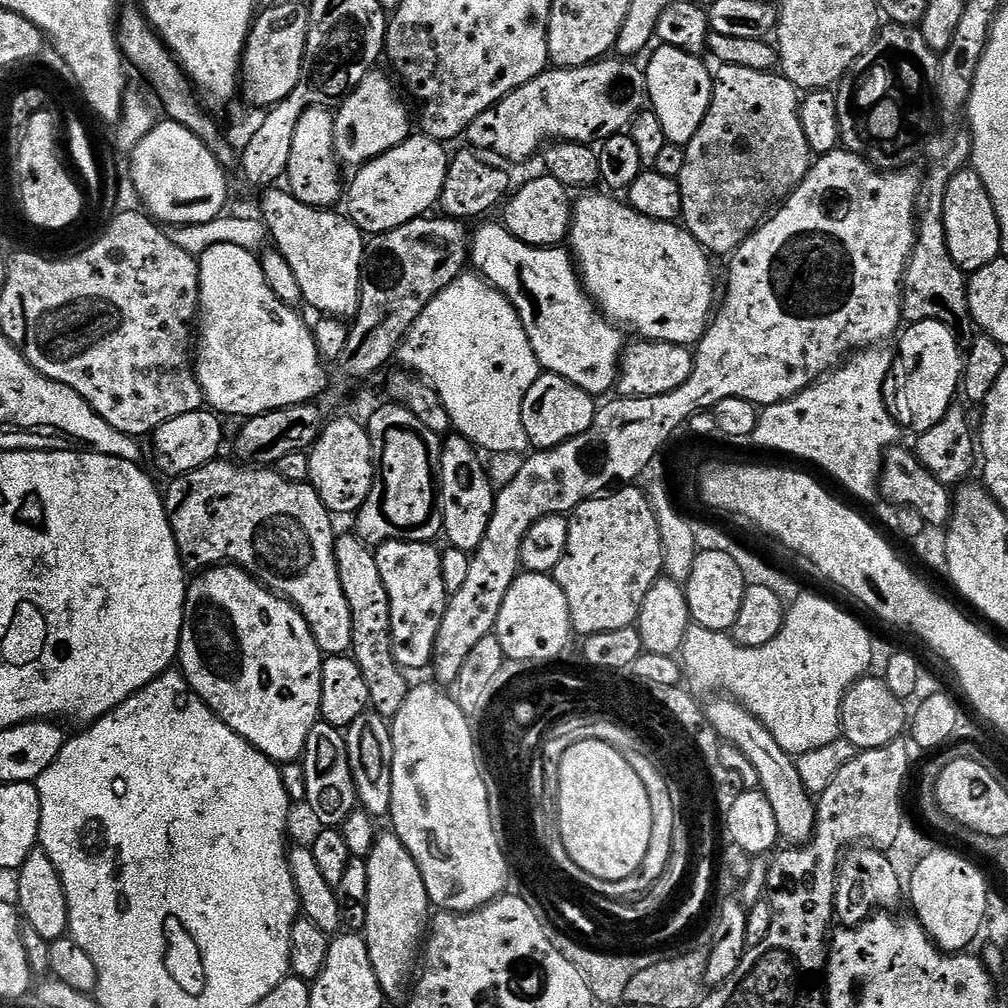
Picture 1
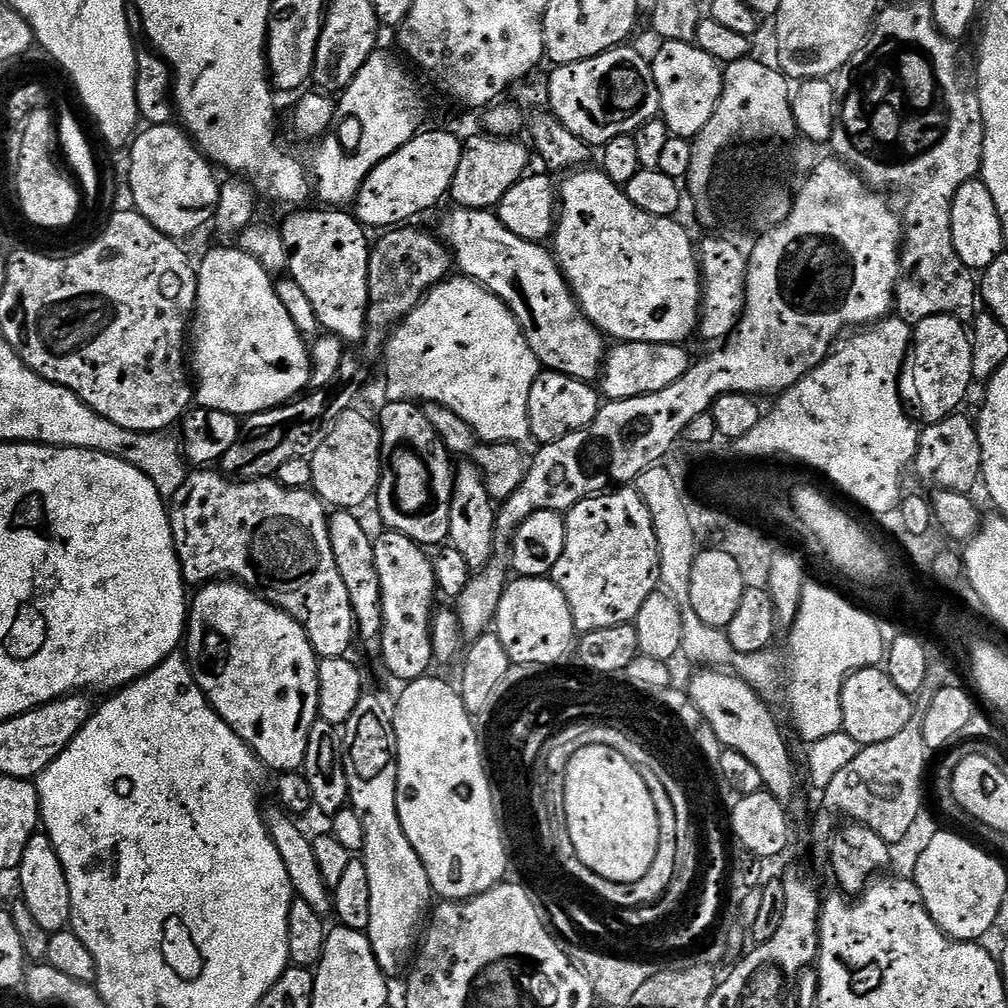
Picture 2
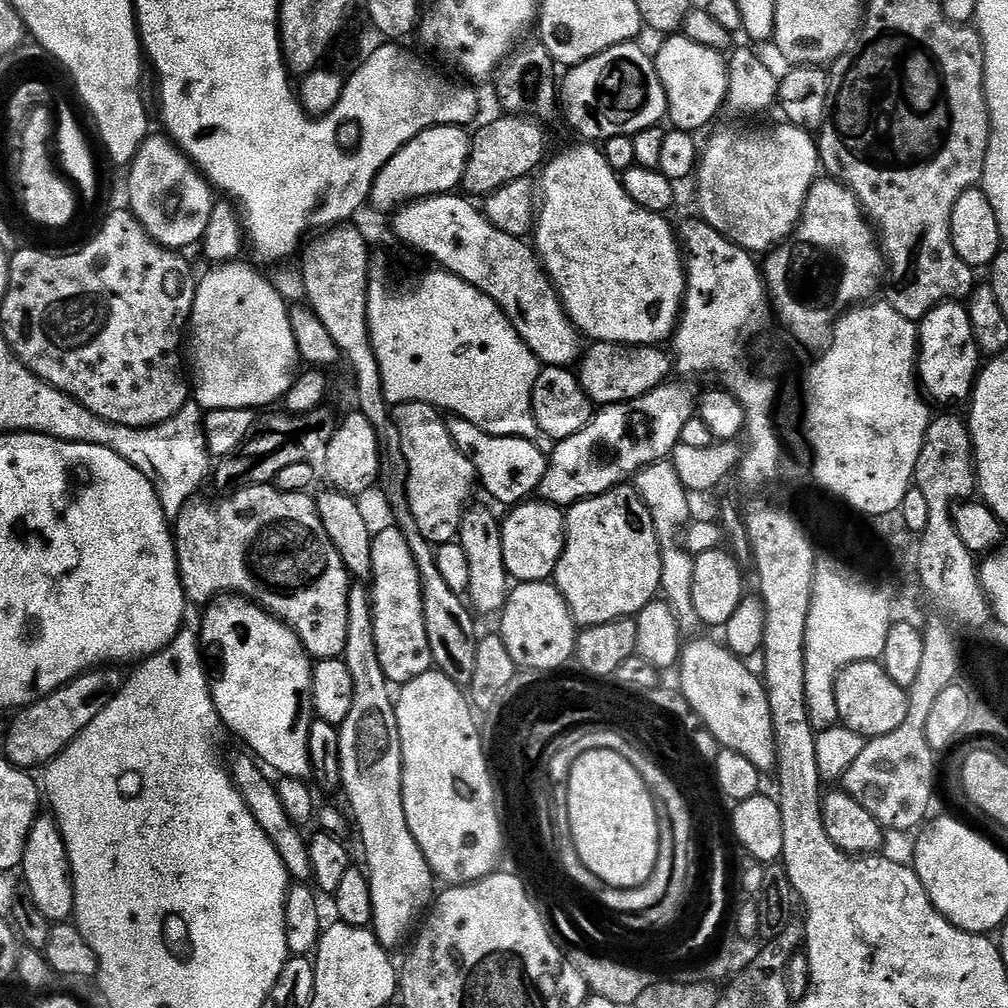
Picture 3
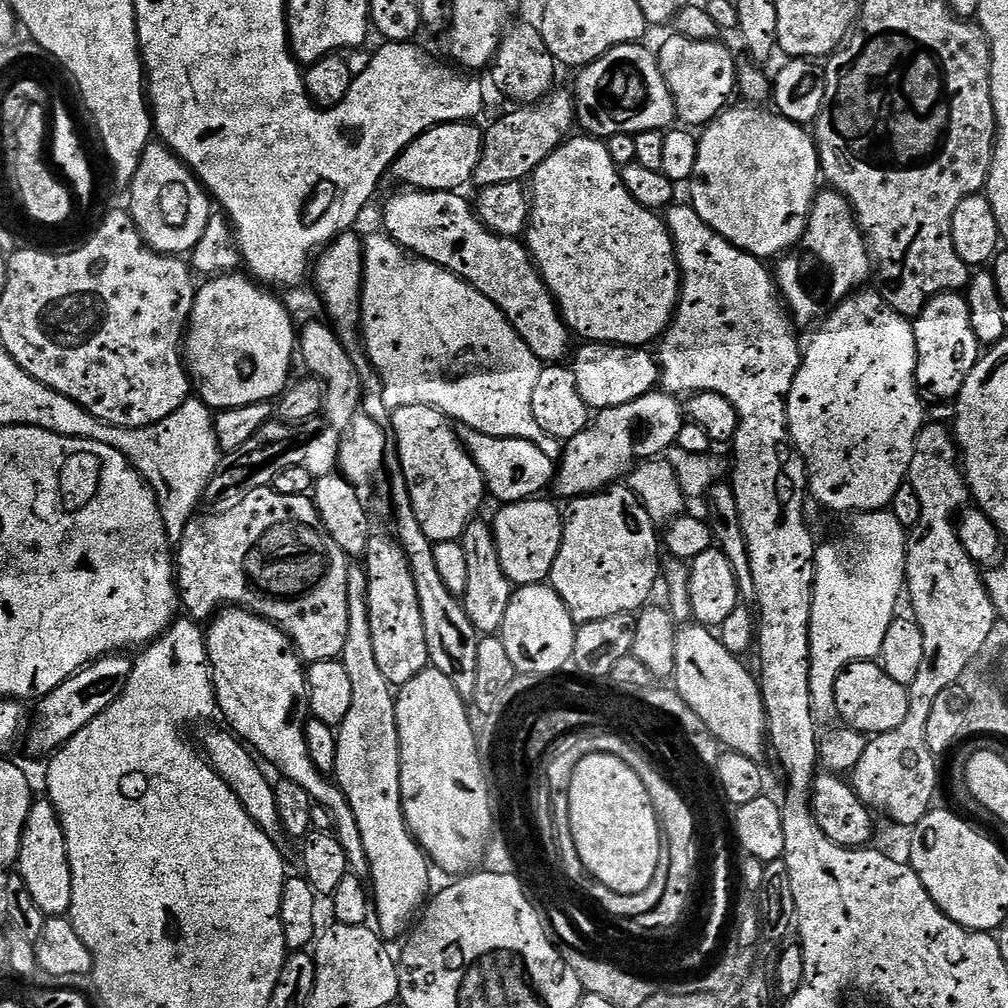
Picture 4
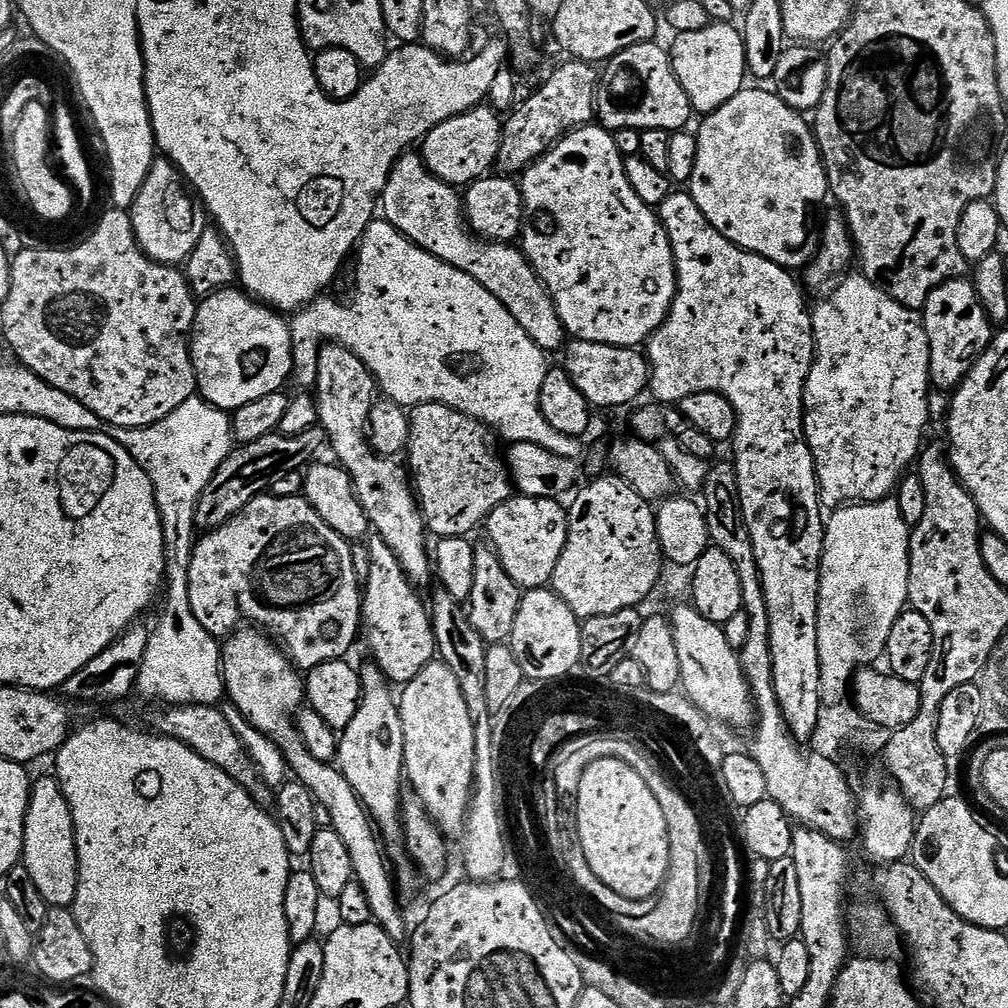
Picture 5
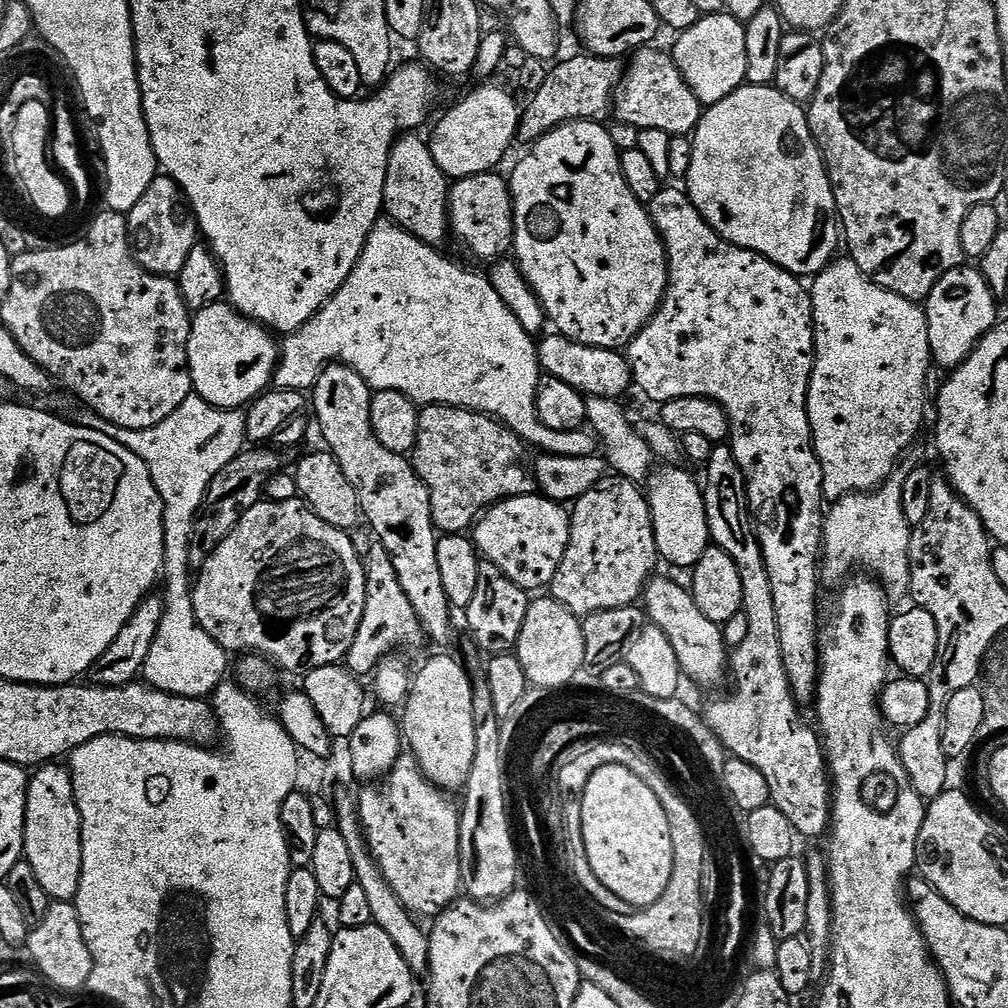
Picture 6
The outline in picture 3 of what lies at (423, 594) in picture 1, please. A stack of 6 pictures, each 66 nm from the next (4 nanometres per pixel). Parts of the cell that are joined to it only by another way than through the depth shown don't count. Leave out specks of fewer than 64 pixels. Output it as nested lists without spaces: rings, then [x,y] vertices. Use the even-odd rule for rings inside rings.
[[[395,526],[377,531],[372,537],[372,625],[378,662],[389,685],[409,684],[418,674],[433,671],[430,638],[426,638],[423,590],[414,555],[406,538]]]

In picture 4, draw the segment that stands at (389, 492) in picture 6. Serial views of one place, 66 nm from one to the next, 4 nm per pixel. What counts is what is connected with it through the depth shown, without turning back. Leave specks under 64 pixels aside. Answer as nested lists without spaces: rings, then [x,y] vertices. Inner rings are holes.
[[[310,322],[298,334],[298,352],[307,370],[322,381],[324,391],[323,415],[325,421],[337,432],[346,432],[361,411],[363,384],[351,360],[348,349],[335,329],[327,323]]]

